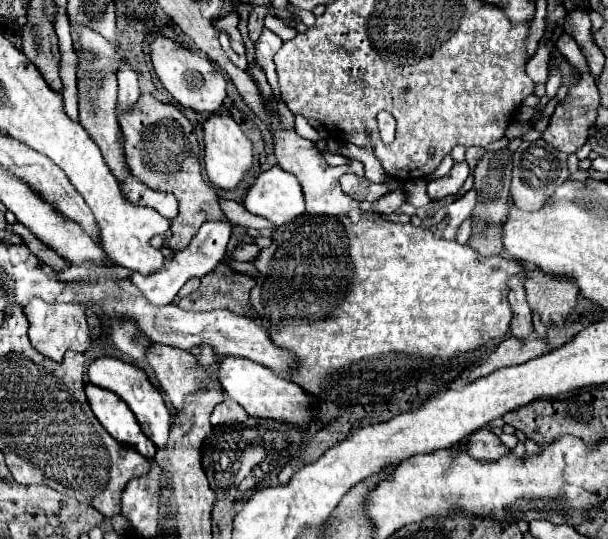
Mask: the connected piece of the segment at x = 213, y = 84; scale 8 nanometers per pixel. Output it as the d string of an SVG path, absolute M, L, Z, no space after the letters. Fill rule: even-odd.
M156 37L150 45L150 59L160 83L180 105L190 107L198 113L216 113L220 109L222 101L226 99L226 81L222 73L206 57L200 57L198 53L184 49L180 43L172 39Z

